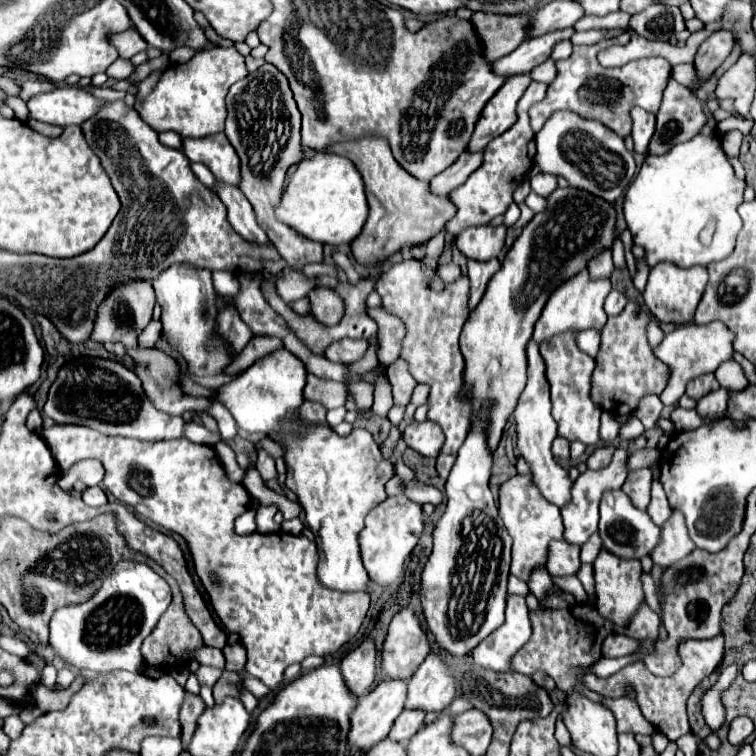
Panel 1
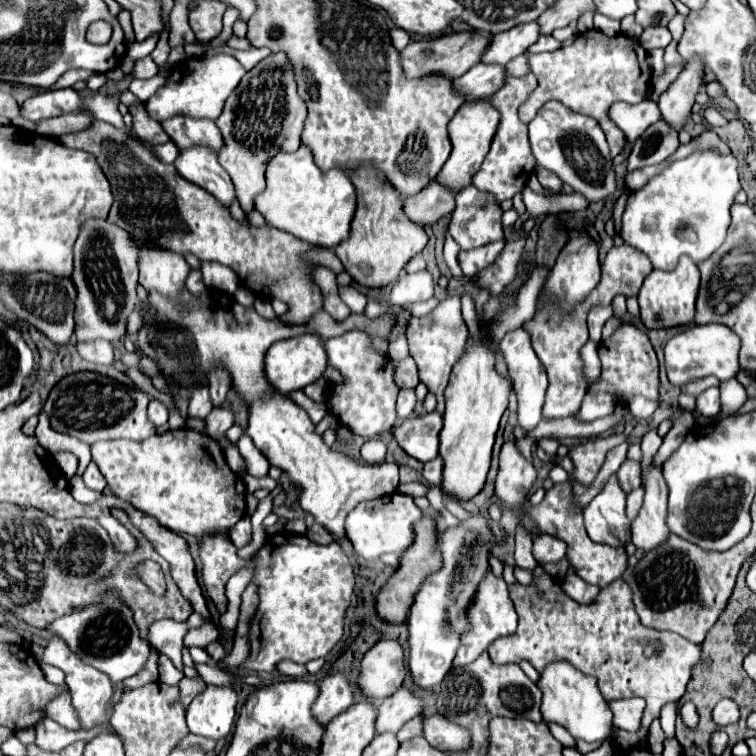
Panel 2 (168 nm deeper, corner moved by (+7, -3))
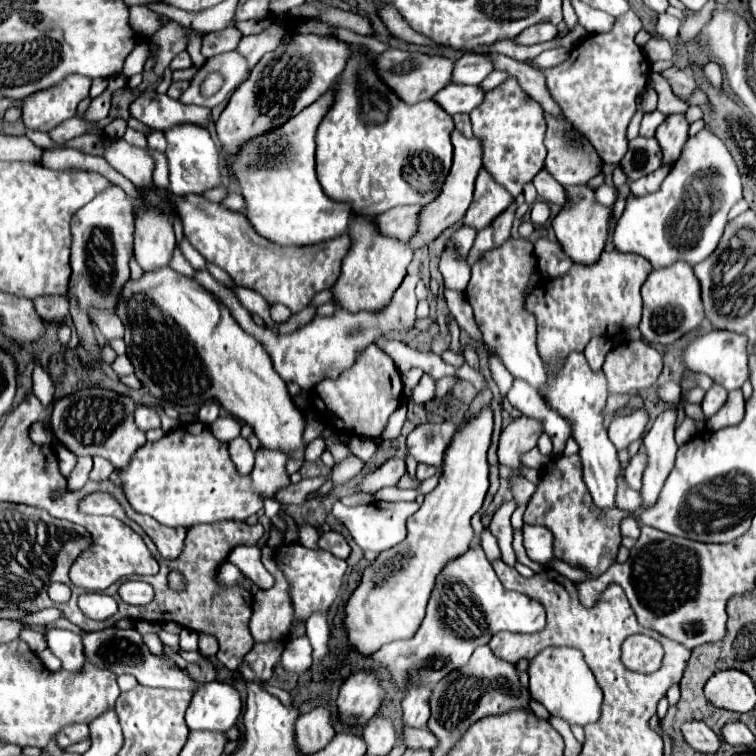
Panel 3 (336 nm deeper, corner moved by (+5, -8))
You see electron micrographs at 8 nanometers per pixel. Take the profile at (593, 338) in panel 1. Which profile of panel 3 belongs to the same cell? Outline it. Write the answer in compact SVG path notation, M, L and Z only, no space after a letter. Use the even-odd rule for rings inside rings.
M570 352L566 356L564 364L560 370L546 368L546 384L538 390L548 404L548 408L556 410L564 420L570 422L572 428L572 438L580 446L580 460L582 460L582 478L588 486L588 492L594 500L594 504L602 510L614 508L614 496L616 496L616 476L618 476L618 456L616 448L610 442L604 426L604 406L608 398L608 388L606 388L606 378L602 372L592 372L588 368L588 362L582 352Z

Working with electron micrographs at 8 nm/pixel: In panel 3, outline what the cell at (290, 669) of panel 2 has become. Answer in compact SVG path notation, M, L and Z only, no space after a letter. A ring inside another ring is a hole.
M306 634L286 642L286 650L282 652L282 666L286 670L300 674L308 670L310 664L312 664L312 646Z

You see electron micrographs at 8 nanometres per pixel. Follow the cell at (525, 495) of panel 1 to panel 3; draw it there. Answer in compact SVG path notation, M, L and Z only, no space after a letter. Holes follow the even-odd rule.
M528 416L514 418L500 434L500 446L498 446L500 462L518 470L520 454L534 448L542 432L544 430L540 420L528 418Z

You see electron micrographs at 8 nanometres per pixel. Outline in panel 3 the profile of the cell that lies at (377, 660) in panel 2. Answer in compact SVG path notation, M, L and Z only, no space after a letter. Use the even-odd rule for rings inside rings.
M360 672L350 676L336 698L338 718L344 720L360 720L360 724L368 722L380 708L380 700L384 690L380 688L380 680L374 674Z

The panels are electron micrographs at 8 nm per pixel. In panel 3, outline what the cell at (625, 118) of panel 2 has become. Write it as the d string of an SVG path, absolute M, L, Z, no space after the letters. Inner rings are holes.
M658 110L644 114L644 118L642 118L642 126L640 126L640 134L646 136L646 138L652 138L654 132L656 132L656 128L658 128L664 120L666 120L666 116L664 116L662 112L658 112Z

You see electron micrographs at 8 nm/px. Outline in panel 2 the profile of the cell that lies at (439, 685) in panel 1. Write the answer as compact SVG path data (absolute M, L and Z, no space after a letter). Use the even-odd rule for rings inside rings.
M402 685L396 693L386 697L378 707L376 733L398 733L398 729L416 715L422 715L424 699L412 689Z

